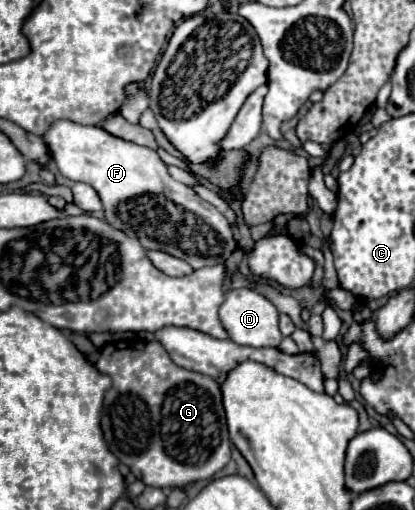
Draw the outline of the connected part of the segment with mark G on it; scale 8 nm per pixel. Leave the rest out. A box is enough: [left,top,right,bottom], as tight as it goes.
[97,341,231,487]

